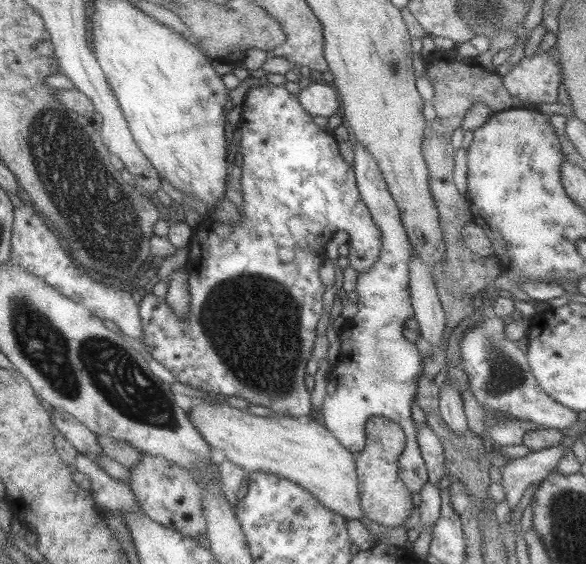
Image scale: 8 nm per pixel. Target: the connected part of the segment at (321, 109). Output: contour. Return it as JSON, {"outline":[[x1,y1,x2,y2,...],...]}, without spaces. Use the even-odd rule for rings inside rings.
{"outline":[[311,82,305,89,297,95,297,100,301,107,309,115,317,117,331,117,337,114,340,102,337,101,337,93,329,85,319,85]]}

